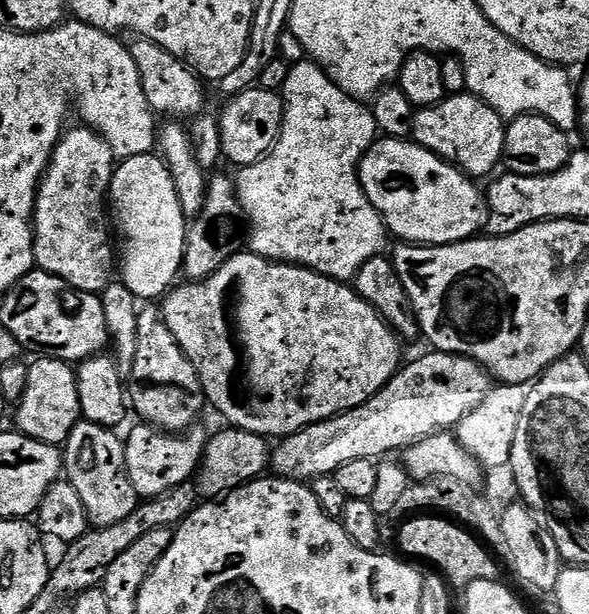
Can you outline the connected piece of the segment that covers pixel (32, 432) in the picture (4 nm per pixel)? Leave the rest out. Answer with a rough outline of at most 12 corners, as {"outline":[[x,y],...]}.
{"outline":[[37,358],[17,432],[64,445],[82,419],[74,365]]}

